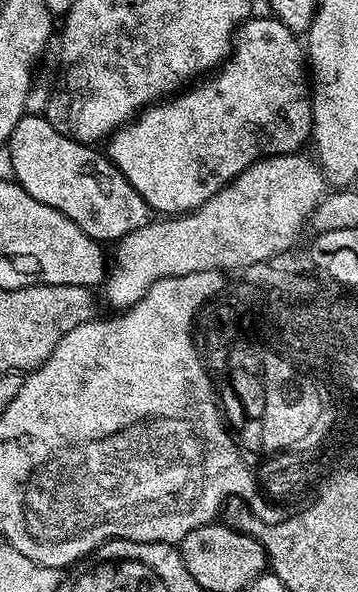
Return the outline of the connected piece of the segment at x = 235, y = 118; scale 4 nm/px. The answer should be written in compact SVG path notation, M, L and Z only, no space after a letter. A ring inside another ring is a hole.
M249 17L237 27L228 58L219 67L215 68L207 78L200 81L205 81L205 83L197 82L192 85L197 85L197 87L189 86L184 89L189 89L189 91L181 90L175 97L168 97L163 101L157 101L145 107L143 111L129 119L123 127L117 127L107 140L106 154L108 158L126 177L126 181L130 181L130 185L134 185L134 189L138 189L138 193L145 199L153 212L159 213L164 217L175 217L195 211L210 197L214 197L216 191L221 191L225 183L241 175L251 163L257 163L260 159L268 158L269 155L290 155L299 152L303 148L300 146L309 142L312 134L312 101L310 98L310 79L306 74L305 48L302 46L301 40L300 43L296 40L299 39L297 32L290 30L286 25L282 25L279 19L275 17L267 18L255 19L255 17Z

